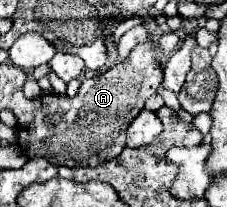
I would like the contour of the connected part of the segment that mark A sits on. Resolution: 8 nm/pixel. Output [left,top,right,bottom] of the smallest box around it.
[17,43,163,167]

